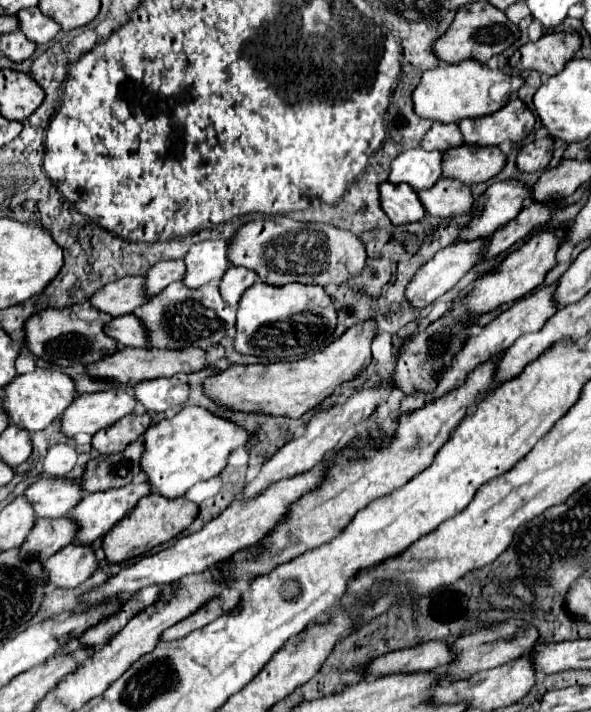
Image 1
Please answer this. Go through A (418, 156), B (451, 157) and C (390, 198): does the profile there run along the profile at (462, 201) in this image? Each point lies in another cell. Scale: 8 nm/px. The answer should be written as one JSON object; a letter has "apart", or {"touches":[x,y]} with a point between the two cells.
{"A":{"touches":[429,187]},"B":{"touches":[457,179]},"C":{"touches":[421,202]}}

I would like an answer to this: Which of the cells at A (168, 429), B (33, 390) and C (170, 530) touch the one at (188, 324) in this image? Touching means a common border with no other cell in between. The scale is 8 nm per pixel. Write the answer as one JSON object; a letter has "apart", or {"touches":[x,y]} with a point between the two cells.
{"A":"apart","B":"apart","C":"apart"}

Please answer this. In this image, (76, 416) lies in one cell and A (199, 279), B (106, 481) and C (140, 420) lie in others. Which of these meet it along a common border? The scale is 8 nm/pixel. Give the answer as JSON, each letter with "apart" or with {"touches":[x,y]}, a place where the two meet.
{"A":"apart","B":"apart","C":{"touches":[116,421]}}

